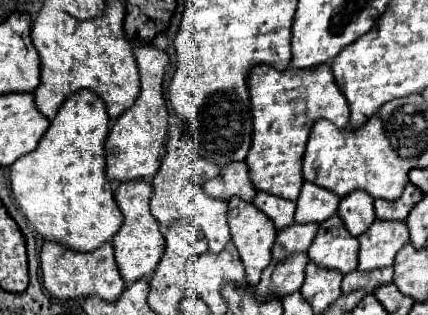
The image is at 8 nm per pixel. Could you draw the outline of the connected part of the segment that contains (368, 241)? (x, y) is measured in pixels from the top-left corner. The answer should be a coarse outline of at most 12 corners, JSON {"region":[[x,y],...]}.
{"region":[[374,221],[358,237],[358,271],[394,263],[406,223]]}

